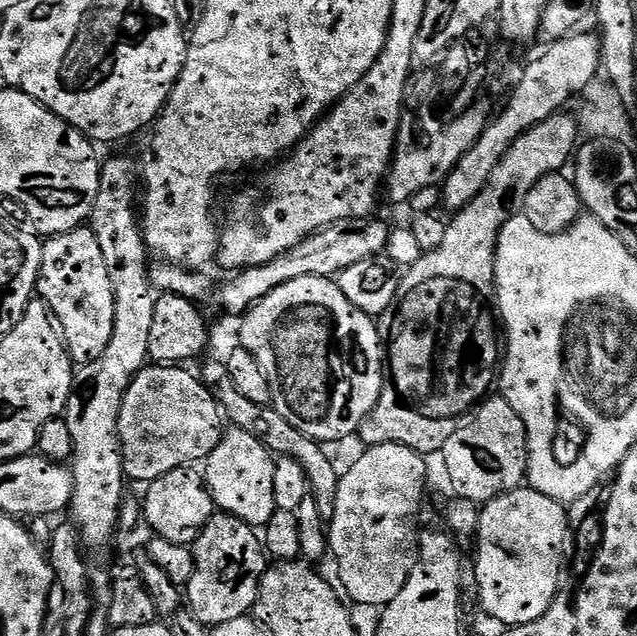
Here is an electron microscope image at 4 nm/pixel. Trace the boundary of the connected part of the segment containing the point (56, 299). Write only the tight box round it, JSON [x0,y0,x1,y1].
[37,226,115,364]

